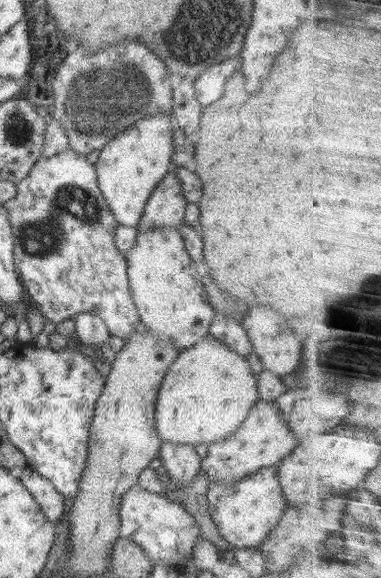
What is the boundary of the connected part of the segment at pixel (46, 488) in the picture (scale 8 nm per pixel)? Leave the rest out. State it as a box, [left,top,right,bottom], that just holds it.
[19,467,66,525]

